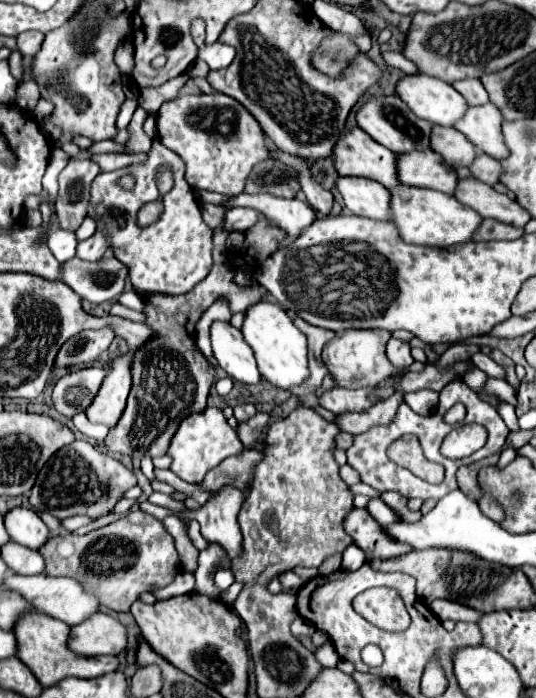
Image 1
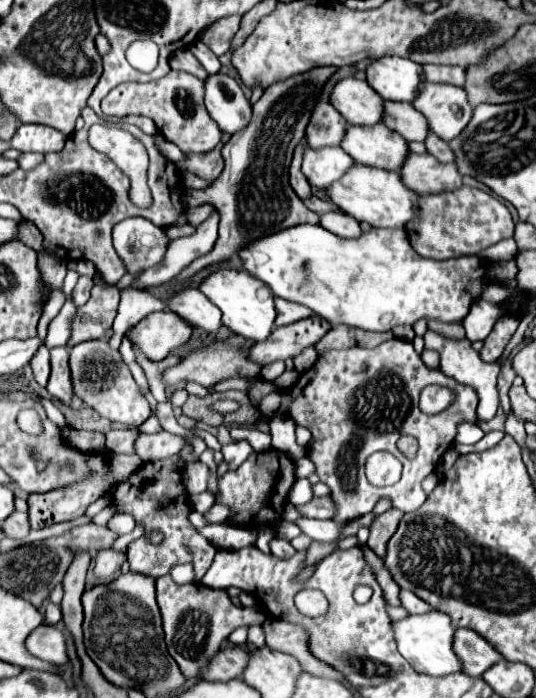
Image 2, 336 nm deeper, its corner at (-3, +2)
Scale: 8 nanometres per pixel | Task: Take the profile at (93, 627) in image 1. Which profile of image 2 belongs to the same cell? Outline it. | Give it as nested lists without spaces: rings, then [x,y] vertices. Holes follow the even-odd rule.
[[[39,625],[25,639],[25,647],[33,657],[37,657],[41,661],[49,661],[53,665],[65,665],[67,663],[63,633],[57,627]]]

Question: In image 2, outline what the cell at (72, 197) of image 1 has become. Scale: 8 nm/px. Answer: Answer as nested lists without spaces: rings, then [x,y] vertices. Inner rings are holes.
[[[21,153],[17,157],[17,163],[21,169],[33,169],[35,165],[39,165],[39,161],[43,161],[41,153]]]

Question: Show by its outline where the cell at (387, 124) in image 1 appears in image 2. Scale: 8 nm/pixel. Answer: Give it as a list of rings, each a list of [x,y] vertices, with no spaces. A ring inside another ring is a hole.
[[[355,77],[341,79],[331,95],[329,103],[343,115],[349,125],[375,125],[383,119],[383,99]]]

